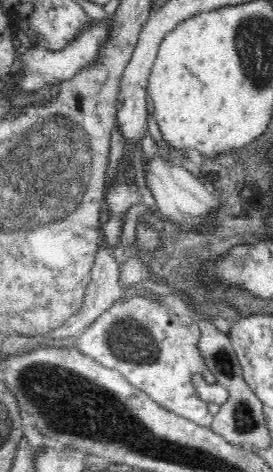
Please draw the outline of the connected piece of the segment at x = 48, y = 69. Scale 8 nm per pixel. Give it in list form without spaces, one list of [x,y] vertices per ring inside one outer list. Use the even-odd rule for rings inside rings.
[[[107,19],[94,20],[92,26],[88,26],[74,42],[70,42],[66,48],[62,48],[60,52],[48,52],[39,47],[30,47],[22,54],[20,59],[22,67],[24,67],[24,78],[20,80],[20,85],[24,91],[33,91],[41,87],[44,83],[51,83],[52,81],[64,82],[72,78],[75,72],[84,65],[91,63],[97,57],[97,48],[103,41],[107,30]]]

